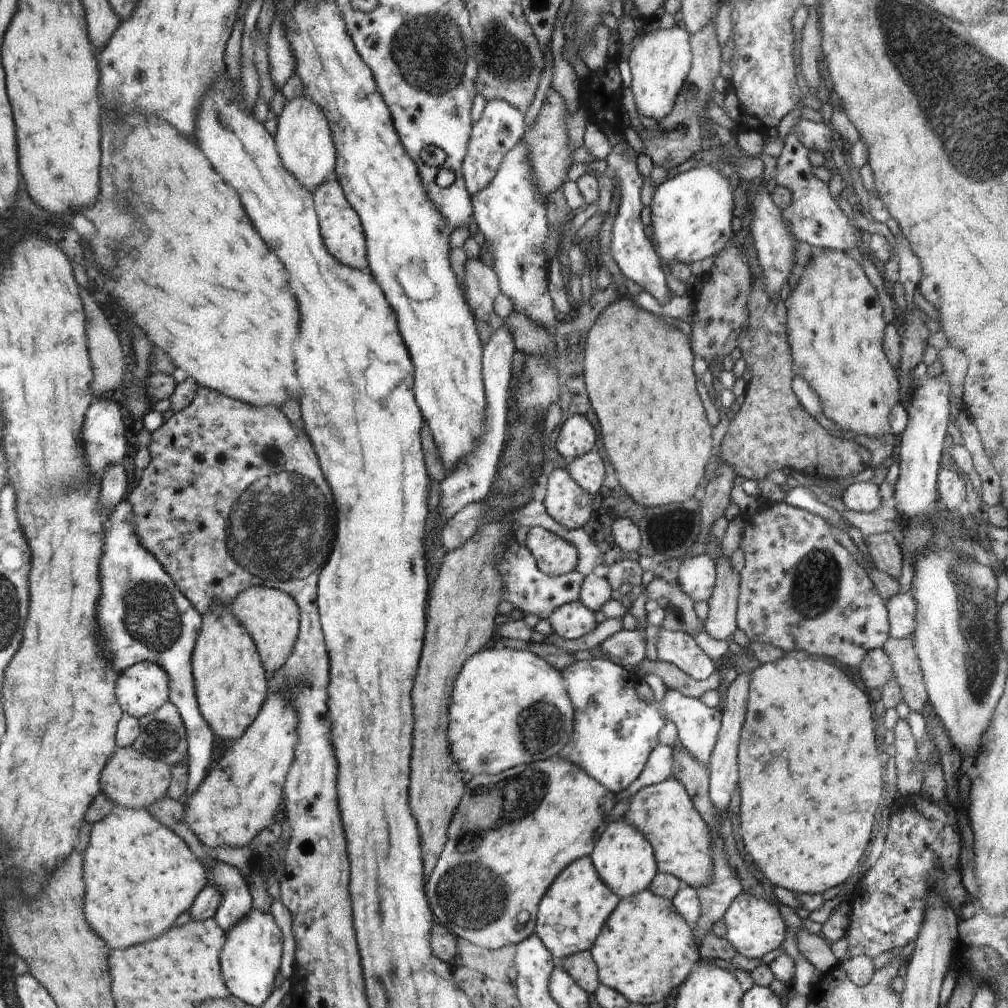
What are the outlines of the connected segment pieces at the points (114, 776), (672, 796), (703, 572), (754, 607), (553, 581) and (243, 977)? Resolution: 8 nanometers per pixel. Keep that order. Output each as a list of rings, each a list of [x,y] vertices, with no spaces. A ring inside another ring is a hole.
[[[133,746],[119,747],[104,770],[103,792],[117,805],[133,809],[148,809],[155,802],[168,797],[168,791],[174,782],[173,767],[168,763],[150,758]]]
[[[670,776],[661,783],[640,788],[629,802],[630,807],[623,819],[643,831],[650,840],[659,860],[659,872],[674,875],[682,884],[696,890],[708,886],[712,882],[716,856],[713,834],[683,783]]]
[[[708,555],[688,557],[678,567],[677,583],[693,602],[707,601],[718,580],[715,562]]]
[[[767,500],[758,508],[758,514],[753,517],[745,516],[748,519],[748,525],[743,533],[743,538],[739,544],[745,554],[745,565],[741,568],[741,581],[739,584],[739,599],[737,600],[737,628],[742,630],[749,638],[749,642],[768,643],[772,646],[781,648],[783,651],[804,650],[806,654],[816,654],[816,656],[828,656],[844,666],[860,666],[867,654],[874,649],[882,649],[886,644],[886,636],[889,634],[888,619],[886,607],[882,602],[882,597],[878,596],[878,591],[874,588],[874,583],[868,578],[866,580],[866,571],[862,570],[854,558],[832,538],[830,526],[827,519],[820,515],[815,515],[812,511],[792,506],[788,503],[770,503]]]
[[[513,531],[513,538],[508,541],[508,548],[507,550],[502,553],[502,558],[500,558],[500,562],[498,562],[498,570],[499,573],[502,575],[503,580],[503,594],[502,594],[502,600],[509,602],[513,608],[518,608],[518,610],[522,610],[522,612],[525,612],[525,614],[536,614],[538,618],[548,618],[551,616],[552,613],[555,612],[556,609],[559,609],[560,606],[566,605],[569,602],[572,601],[578,601],[579,597],[582,593],[582,584],[583,584],[583,574],[581,572],[576,571],[576,569],[572,570],[571,573],[566,573],[557,577],[552,577],[551,575],[544,574],[538,567],[534,558],[534,555],[531,553],[531,550],[525,545],[525,544],[519,544],[518,541],[514,538],[514,531]]]
[[[252,908],[244,920],[227,931],[227,945],[223,950],[223,973],[232,996],[252,1006],[262,1006],[274,990],[276,974],[282,958],[282,934],[270,911]]]

